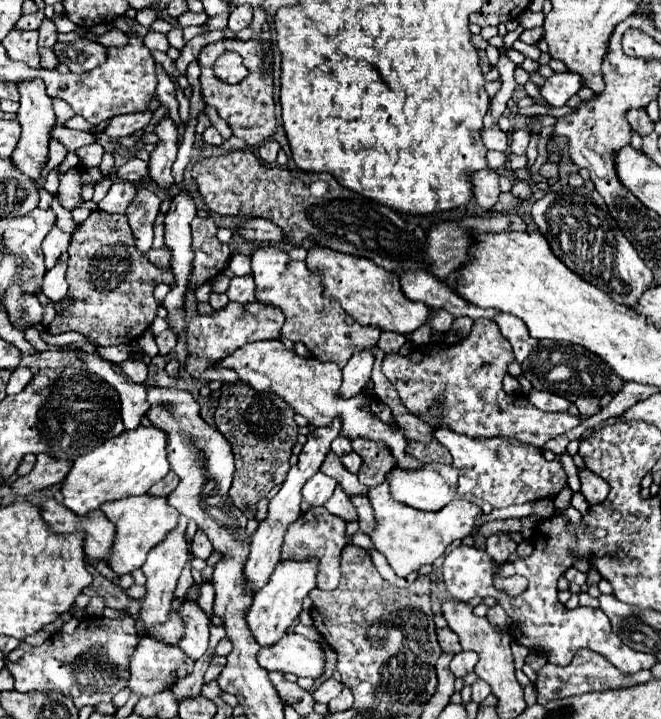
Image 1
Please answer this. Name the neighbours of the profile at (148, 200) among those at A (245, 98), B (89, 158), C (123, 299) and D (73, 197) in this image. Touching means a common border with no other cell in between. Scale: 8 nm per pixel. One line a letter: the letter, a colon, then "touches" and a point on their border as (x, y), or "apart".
A: apart
B: apart
C: touches (133, 235)
D: apart

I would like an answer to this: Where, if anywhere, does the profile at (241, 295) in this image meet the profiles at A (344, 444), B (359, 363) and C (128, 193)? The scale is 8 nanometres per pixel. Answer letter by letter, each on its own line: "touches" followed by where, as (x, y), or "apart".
A: apart
B: apart
C: apart

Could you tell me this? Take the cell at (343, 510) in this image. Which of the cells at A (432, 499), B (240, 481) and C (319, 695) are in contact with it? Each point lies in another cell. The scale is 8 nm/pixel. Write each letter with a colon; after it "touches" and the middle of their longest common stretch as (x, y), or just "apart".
A: apart
B: apart
C: apart

